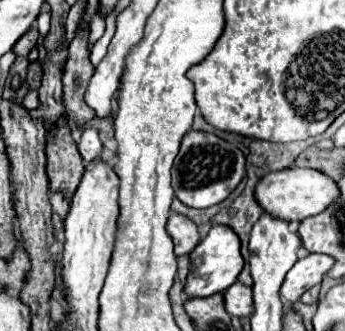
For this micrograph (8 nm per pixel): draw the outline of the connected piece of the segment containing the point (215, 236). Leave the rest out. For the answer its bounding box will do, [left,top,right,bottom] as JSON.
[185,226,245,296]

